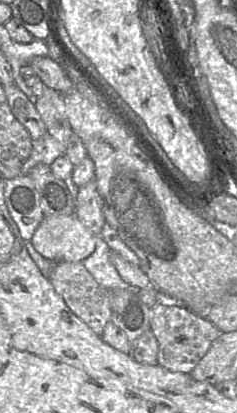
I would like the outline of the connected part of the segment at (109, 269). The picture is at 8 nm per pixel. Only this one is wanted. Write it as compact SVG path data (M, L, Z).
M96 236L94 252L82 263L104 289L118 290L130 287L111 262L111 250L101 236Z

